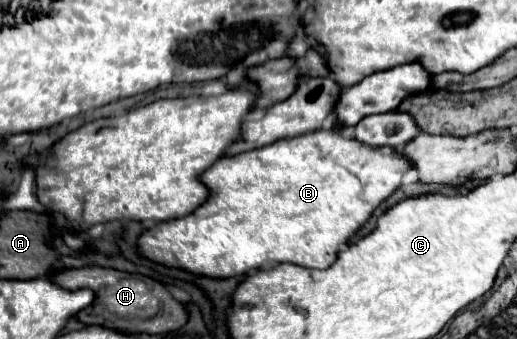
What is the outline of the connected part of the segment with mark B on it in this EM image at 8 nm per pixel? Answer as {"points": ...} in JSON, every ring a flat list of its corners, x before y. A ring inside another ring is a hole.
{"points":[[343,126,319,128,301,136,281,138,273,144,253,148,235,156,225,156,205,172,205,184,213,188,213,196,195,212,165,220,145,230,139,238,143,256,185,268,211,278,243,276,257,270,265,260,293,262,311,268,327,268,337,258,337,252,347,240,371,218,375,208,387,200,401,184,413,162,403,156,399,146,369,146,361,140,343,134]]}

